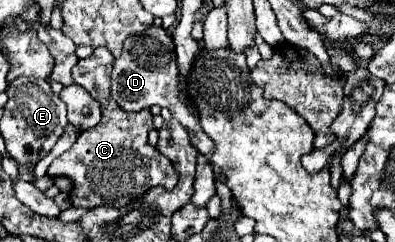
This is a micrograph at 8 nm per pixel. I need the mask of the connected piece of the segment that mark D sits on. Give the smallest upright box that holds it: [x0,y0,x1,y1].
[111,25,213,155]

